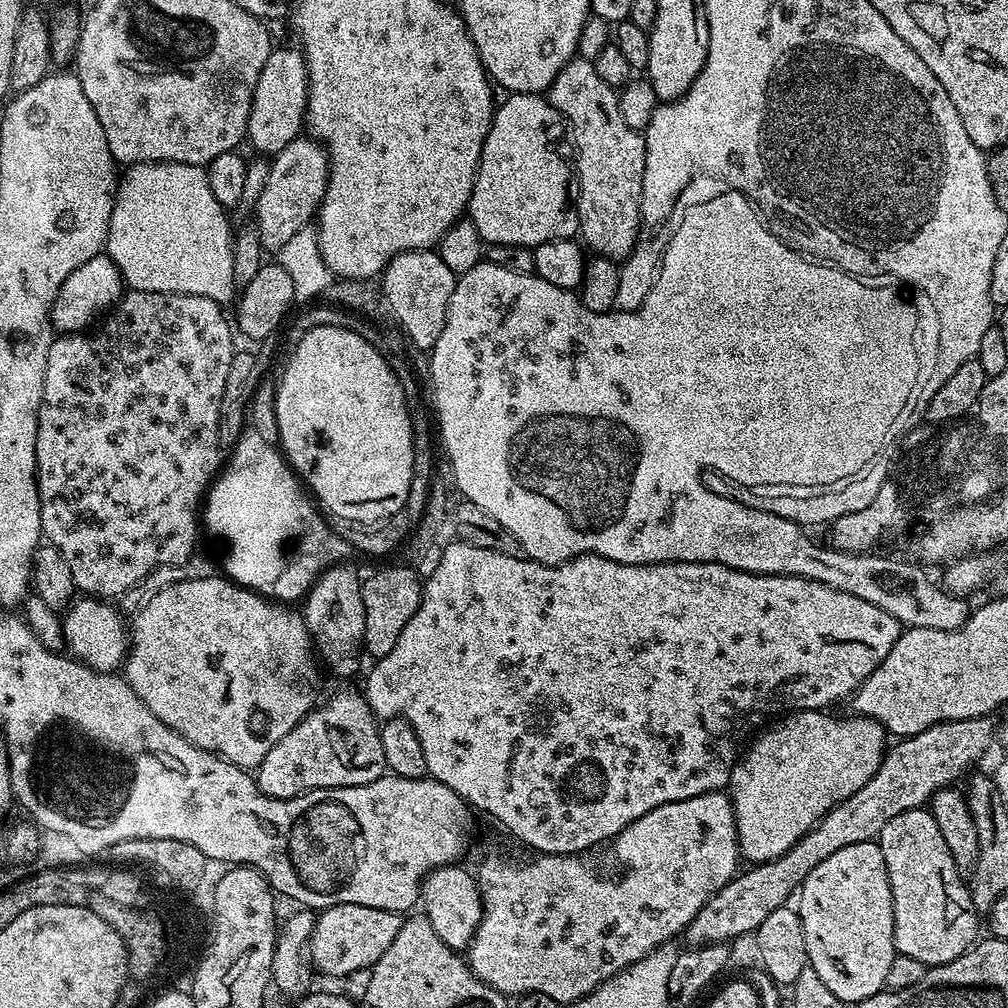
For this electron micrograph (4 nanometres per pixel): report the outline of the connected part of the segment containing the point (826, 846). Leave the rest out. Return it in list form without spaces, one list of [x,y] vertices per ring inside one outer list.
[[[979,716],[969,720],[947,720],[922,730],[922,734],[897,739],[896,745],[893,748],[891,745],[885,751],[884,761],[878,766],[874,778],[870,778],[870,782],[866,782],[866,786],[862,786],[862,790],[858,790],[858,794],[846,798],[846,802],[835,804],[806,835],[798,838],[798,842],[794,842],[794,846],[790,846],[790,850],[786,850],[786,854],[773,860],[767,860],[764,864],[748,866],[745,872],[743,869],[739,874],[733,876],[730,883],[722,886],[713,896],[710,896],[702,906],[702,910],[698,910],[698,914],[694,914],[694,918],[684,929],[682,940],[685,940],[685,945],[700,948],[704,944],[733,942],[732,940],[746,935],[747,932],[748,935],[755,933],[756,928],[762,926],[762,921],[770,913],[785,907],[791,901],[788,899],[791,896],[793,899],[797,895],[806,874],[810,874],[810,870],[814,870],[814,866],[818,866],[818,862],[826,862],[826,858],[830,858],[830,854],[842,850],[842,846],[854,846],[854,842],[876,840],[882,826],[886,826],[886,822],[890,822],[890,818],[894,818],[894,814],[902,814],[906,810],[925,807],[938,789],[955,785],[957,783],[955,780],[960,775],[963,777],[965,774],[971,773],[977,767],[975,764],[991,750],[992,740],[994,744],[997,736],[998,728],[993,717]]]

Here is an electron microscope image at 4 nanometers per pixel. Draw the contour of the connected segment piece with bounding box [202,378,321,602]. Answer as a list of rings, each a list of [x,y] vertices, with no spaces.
[[[261,379],[252,401],[244,410],[244,429],[238,442],[231,445],[232,457],[227,457],[222,471],[206,493],[206,507],[202,512],[203,523],[208,523],[208,532],[224,547],[223,571],[242,588],[251,588],[261,596],[277,602],[296,602],[307,597],[312,585],[320,576],[320,558],[304,558],[302,548],[302,493],[305,485],[292,470],[283,451],[278,447],[280,431],[277,430],[276,384]]]

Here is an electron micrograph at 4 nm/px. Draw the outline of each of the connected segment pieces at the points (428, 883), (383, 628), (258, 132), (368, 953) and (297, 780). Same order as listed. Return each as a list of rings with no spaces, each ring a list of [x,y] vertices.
[[[459,863],[443,864],[424,878],[420,886],[419,903],[423,915],[428,917],[430,926],[434,926],[434,934],[446,942],[446,946],[457,950],[467,949],[480,925],[484,913],[484,903],[480,897],[480,885],[476,883],[471,871],[460,868]]]
[[[392,564],[389,568],[380,568],[373,576],[365,575],[360,585],[362,590],[362,606],[366,618],[363,651],[379,658],[394,650],[394,642],[398,642],[398,634],[414,618],[420,605],[420,595],[424,592],[422,578],[415,567],[404,564]]]
[[[273,47],[272,53],[266,58],[266,66],[262,66],[262,74],[258,74],[258,82],[254,86],[254,94],[252,95],[246,140],[249,145],[252,143],[257,148],[257,153],[263,154],[268,158],[283,150],[291,140],[297,139],[306,124],[308,71],[304,69],[303,55],[295,47],[292,48]]]
[[[343,904],[325,908],[315,917],[312,936],[308,940],[307,953],[310,957],[311,967],[317,973],[318,971],[325,972],[326,975],[336,976],[336,978],[342,978],[354,970],[371,968],[378,962],[378,958],[382,958],[382,954],[386,954],[386,946],[390,946],[390,942],[394,942],[394,936],[398,934],[401,923],[401,917],[397,913],[374,910],[370,906]]]
[[[344,688],[336,692],[324,705],[313,707],[312,711],[286,734],[286,738],[278,738],[274,742],[270,754],[262,758],[260,767],[255,769],[256,785],[270,798],[285,800],[301,796],[304,792],[312,792],[315,788],[349,788],[374,782],[385,775],[386,765],[382,752],[382,738],[378,717],[370,710],[363,691]]]

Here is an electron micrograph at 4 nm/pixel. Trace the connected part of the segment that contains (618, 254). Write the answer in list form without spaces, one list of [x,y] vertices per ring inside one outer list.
[[[574,58],[554,78],[546,93],[547,99],[561,117],[568,119],[568,132],[572,135],[574,160],[574,199],[580,219],[579,239],[595,255],[608,260],[623,262],[634,250],[640,233],[640,207],[642,206],[642,178],[646,170],[646,142],[641,133],[635,132],[622,118],[617,89],[611,88],[598,78],[595,63],[583,58]]]

